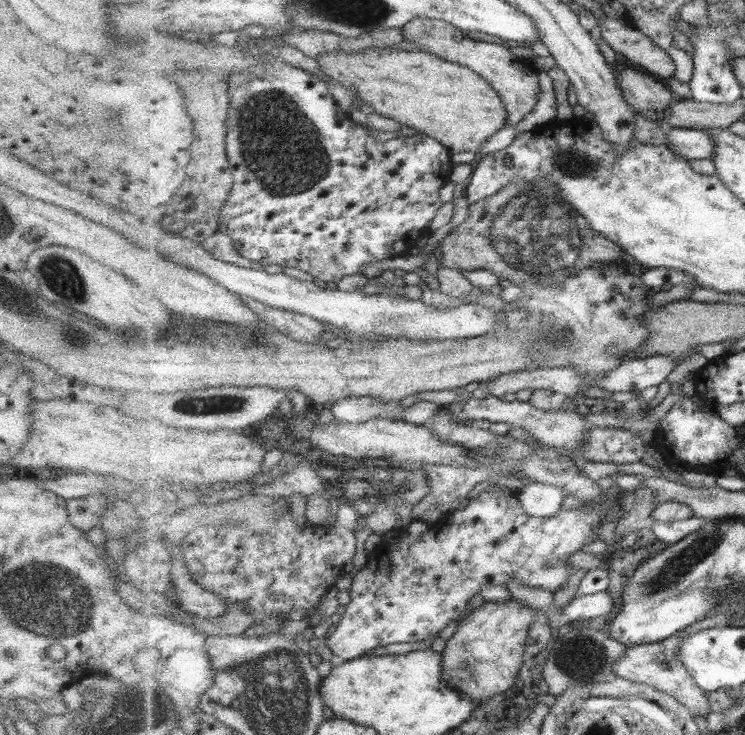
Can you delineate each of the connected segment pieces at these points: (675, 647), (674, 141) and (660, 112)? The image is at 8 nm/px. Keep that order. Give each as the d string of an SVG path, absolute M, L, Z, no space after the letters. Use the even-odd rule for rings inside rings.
M701 622L699 624L693 624L691 630L685 629L680 633L674 634L672 637L667 638L663 642L648 643L647 645L637 645L628 648L626 654L624 654L613 667L613 672L626 680L633 680L633 682L643 682L645 685L653 687L655 690L661 690L670 696L673 696L678 702L681 702L692 715L695 716L707 716L711 713L711 704L709 704L709 698L698 685L693 676L689 674L687 668L683 666L683 660L680 655L680 640L686 636L686 634L692 634L693 632L701 632L703 626Z
M667 128L665 131L668 147L678 156L692 161L693 159L715 160L716 144L704 130Z
M620 59L617 61L619 64L618 70L618 85L624 94L624 98L630 104L630 106L635 110L635 112L641 114L645 119L651 121L664 122L664 114L666 113L666 108L669 108L673 104L673 92L671 89L667 88L667 85L659 84L655 80L655 76L645 76L633 68L627 70L627 66L620 66Z

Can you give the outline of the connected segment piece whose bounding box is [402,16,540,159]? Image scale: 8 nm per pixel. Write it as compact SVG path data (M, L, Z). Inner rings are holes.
M421 16L406 24L403 28L405 40L419 46L424 46L430 53L436 54L449 62L456 62L461 66L468 66L485 78L487 82L500 94L501 100L508 110L505 126L502 126L477 152L477 159L499 152L513 144L514 138L519 134L515 126L523 120L525 114L533 110L539 100L539 76L536 69L528 59L516 57L509 52L505 45L480 41L474 35L465 34L446 20L434 20Z

